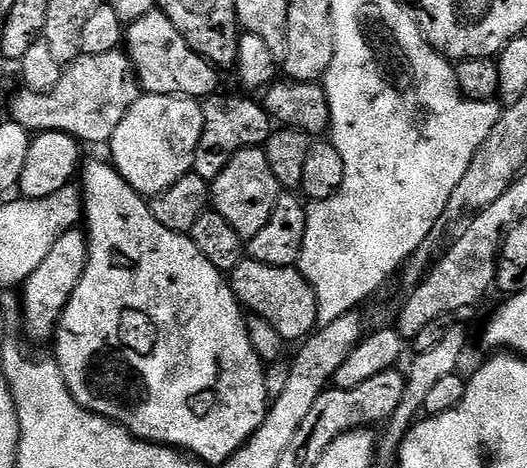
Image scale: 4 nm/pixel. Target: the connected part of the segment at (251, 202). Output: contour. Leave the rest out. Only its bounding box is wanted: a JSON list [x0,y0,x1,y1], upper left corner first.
[210,147,282,241]

